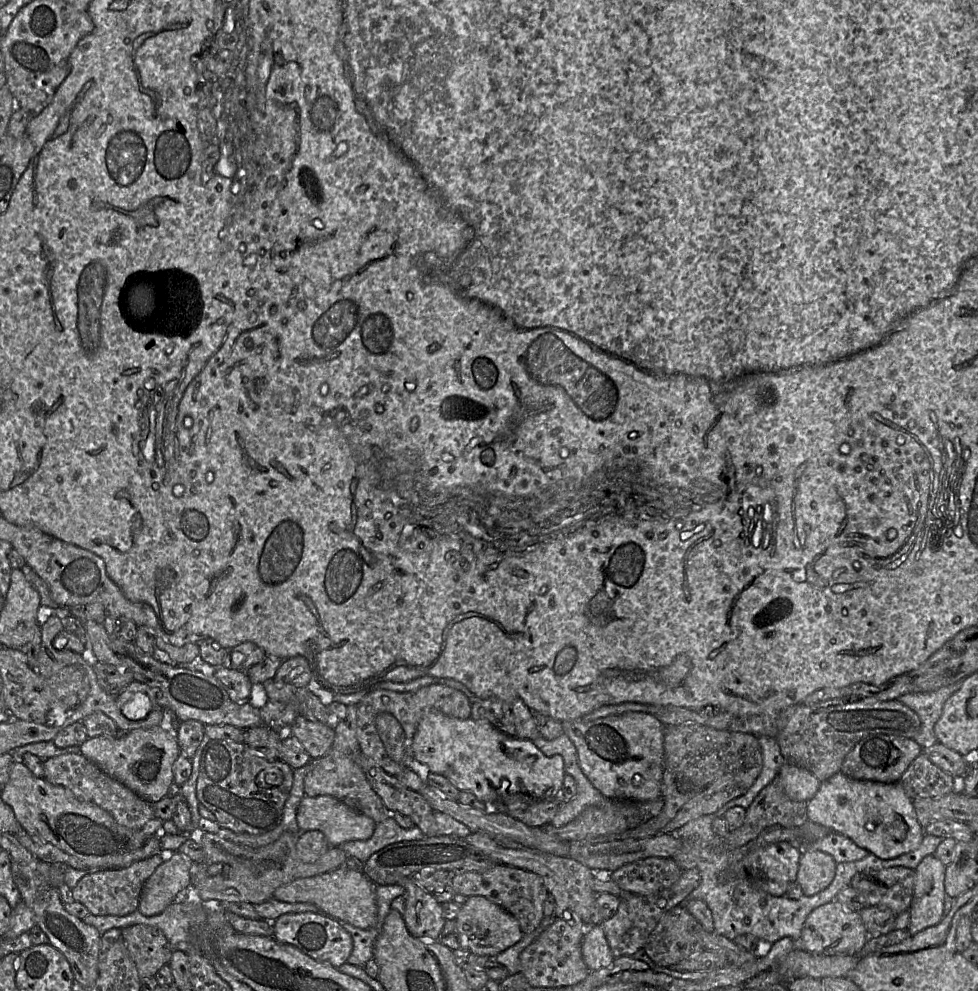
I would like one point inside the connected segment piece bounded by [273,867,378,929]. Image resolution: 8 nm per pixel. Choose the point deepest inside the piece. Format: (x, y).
(347, 894)

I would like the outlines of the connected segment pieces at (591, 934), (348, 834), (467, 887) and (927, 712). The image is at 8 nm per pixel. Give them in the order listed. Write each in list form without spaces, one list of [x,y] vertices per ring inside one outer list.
[[[593,925],[586,929],[581,948],[583,960],[589,971],[608,967],[615,958],[601,925]]]
[[[305,795],[297,810],[297,823],[301,832],[321,831],[333,847],[339,847],[347,841],[367,840],[373,835],[376,826],[375,821],[370,817],[353,810],[343,802],[328,795],[315,797]]]
[[[496,863],[482,872],[453,873],[451,885],[461,898],[483,896],[507,910],[519,921],[523,935],[533,932],[544,918],[543,904],[549,893],[543,878],[532,871]]]
[[[957,682],[932,692],[911,692],[897,698],[919,716],[921,728],[914,740],[922,748],[928,748],[938,742],[934,733],[935,724],[942,715],[945,702],[959,690],[961,684],[962,682]]]

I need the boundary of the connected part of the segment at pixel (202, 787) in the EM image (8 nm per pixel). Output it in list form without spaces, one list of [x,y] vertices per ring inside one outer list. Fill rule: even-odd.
[[[213,739],[202,752],[197,799],[214,814],[221,826],[237,834],[262,835],[276,828],[282,820],[293,784],[293,771],[282,759],[269,760],[245,743]],[[269,772],[279,775],[278,785],[266,786]]]

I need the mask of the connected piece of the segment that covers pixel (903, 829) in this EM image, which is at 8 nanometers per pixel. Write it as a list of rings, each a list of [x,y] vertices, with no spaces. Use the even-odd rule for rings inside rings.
[[[843,772],[821,782],[816,795],[807,802],[807,817],[832,832],[850,838],[856,845],[881,859],[893,859],[917,849],[925,835],[913,800],[900,782],[855,780]]]

